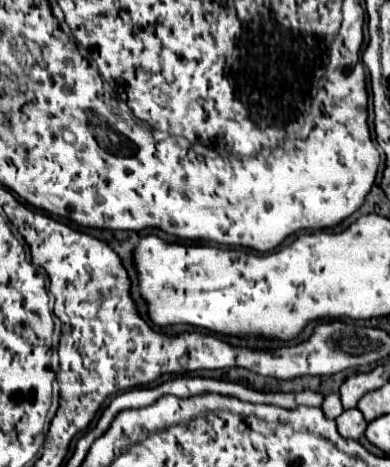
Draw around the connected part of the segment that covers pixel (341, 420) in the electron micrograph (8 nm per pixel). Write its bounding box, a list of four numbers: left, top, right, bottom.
[336,407,368,439]

